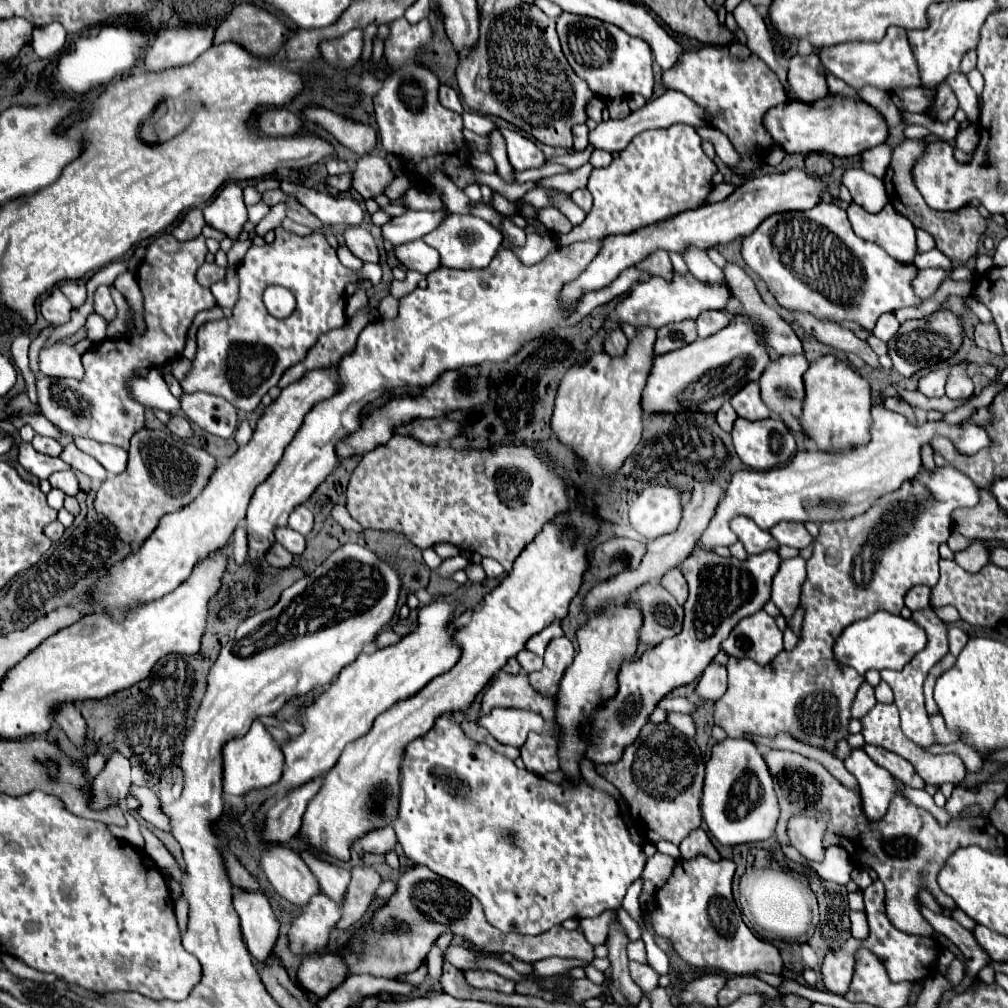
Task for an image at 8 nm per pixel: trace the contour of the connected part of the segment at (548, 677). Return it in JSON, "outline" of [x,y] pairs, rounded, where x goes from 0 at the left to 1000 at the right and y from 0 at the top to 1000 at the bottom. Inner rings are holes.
{"outline":[[[563,632],[548,634],[540,648],[540,662],[532,668],[526,668],[524,674],[528,676],[530,684],[534,684],[540,689],[552,689],[556,674],[562,666],[562,662],[569,654],[569,640]]]}

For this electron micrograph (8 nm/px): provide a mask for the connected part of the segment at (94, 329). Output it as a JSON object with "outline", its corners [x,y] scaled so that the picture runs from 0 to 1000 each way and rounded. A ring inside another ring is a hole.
{"outline":[[[91,311],[85,316],[85,326],[87,326],[87,336],[89,338],[101,338],[101,336],[105,336],[105,316],[99,314],[97,311]]]}

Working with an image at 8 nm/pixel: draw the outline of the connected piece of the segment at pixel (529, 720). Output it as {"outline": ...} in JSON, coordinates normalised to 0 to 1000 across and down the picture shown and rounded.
{"outline":[[[488,703],[486,709],[478,709],[474,713],[478,721],[482,721],[492,735],[508,741],[518,741],[524,727],[540,725],[540,713],[534,707],[520,703]]]}

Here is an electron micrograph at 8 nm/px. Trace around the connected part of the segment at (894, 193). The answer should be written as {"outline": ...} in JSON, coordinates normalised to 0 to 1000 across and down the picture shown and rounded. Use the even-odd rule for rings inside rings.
{"outline":[[[897,138],[887,148],[885,160],[883,160],[883,164],[879,168],[879,174],[877,174],[877,184],[879,184],[879,189],[881,189],[883,201],[887,203],[887,207],[891,211],[901,215],[907,221],[907,225],[913,225],[913,227],[921,229],[927,235],[929,247],[933,247],[942,259],[958,261],[960,257],[968,255],[968,251],[970,251],[970,241],[972,241],[972,237],[978,229],[978,217],[972,213],[970,205],[966,205],[966,203],[958,203],[950,209],[927,209],[919,203],[917,195],[913,193],[913,189],[909,188],[907,178],[905,178],[907,162],[917,154],[917,150],[919,150],[919,140],[917,138]]]}

